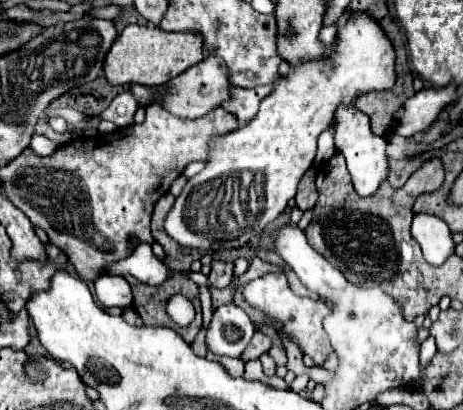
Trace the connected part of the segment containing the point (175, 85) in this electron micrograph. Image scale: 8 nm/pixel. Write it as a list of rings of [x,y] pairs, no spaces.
[[[207,56],[203,62],[191,66],[189,70],[185,70],[177,78],[169,80],[161,94],[157,92],[157,88],[149,88],[149,86],[141,86],[141,84],[131,84],[129,92],[135,96],[139,106],[147,108],[149,104],[161,104],[171,114],[175,112],[175,108],[181,108],[189,100],[189,114],[177,114],[177,116],[195,120],[195,118],[201,118],[205,114],[209,114],[213,108],[219,108],[225,100],[229,100],[231,86],[233,84],[229,80],[229,68],[225,68],[225,62],[221,58],[217,58],[217,56]]]

